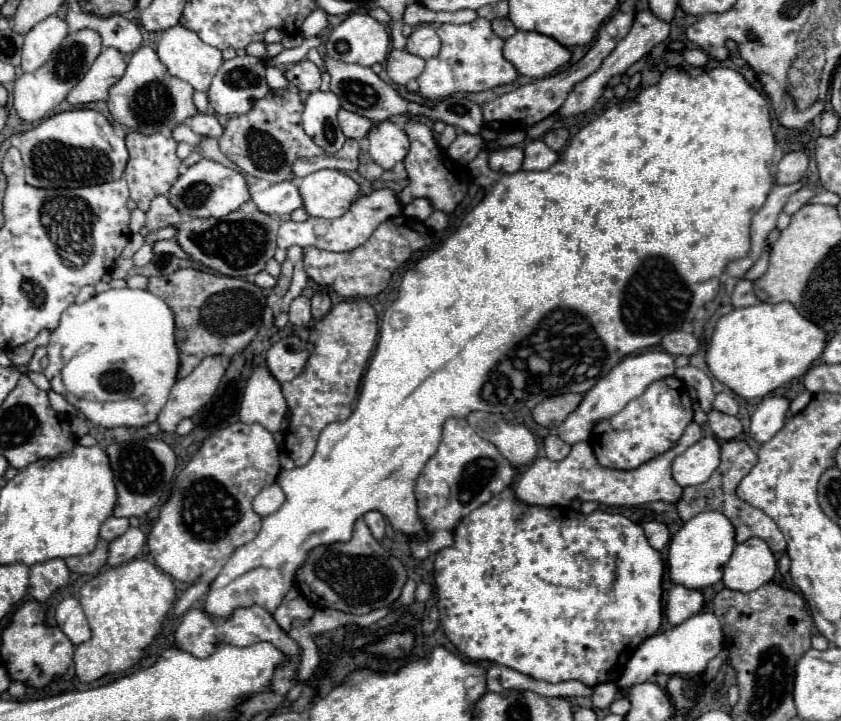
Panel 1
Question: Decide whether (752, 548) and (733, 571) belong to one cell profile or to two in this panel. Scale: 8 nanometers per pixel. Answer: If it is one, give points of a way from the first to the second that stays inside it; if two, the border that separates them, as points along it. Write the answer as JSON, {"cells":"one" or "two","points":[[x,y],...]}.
{"cells":"one","points":[[749,564]]}

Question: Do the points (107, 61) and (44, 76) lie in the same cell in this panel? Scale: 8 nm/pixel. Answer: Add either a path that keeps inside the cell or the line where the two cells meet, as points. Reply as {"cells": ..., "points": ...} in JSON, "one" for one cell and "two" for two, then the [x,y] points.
{"cells":"two","points":[[67,100],[67,95],[81,81],[85,73],[89,71],[91,65],[93,65],[95,59],[97,59],[104,48]]}

